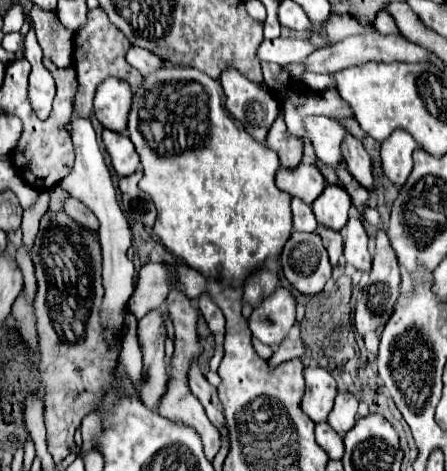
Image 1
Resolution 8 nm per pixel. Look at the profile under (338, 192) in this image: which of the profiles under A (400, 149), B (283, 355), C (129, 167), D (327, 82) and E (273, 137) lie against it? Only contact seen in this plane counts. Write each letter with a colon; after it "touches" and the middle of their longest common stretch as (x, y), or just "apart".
A: apart
B: apart
C: apart
D: apart
E: apart

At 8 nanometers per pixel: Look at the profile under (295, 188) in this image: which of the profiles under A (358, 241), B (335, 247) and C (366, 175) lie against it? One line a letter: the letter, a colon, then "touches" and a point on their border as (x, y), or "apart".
A: apart
B: apart
C: apart

